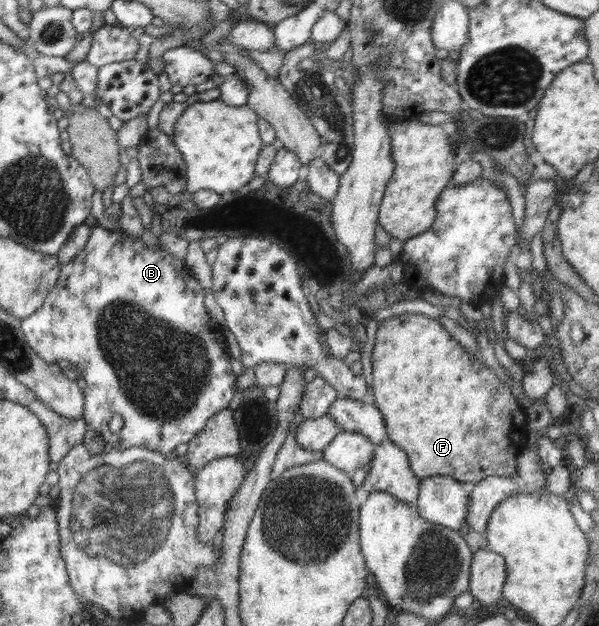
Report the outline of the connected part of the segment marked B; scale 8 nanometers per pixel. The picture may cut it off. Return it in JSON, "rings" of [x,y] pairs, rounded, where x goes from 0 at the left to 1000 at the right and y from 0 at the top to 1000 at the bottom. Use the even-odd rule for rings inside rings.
{"rings":[[[160,356],[152,364],[142,396],[124,411],[122,417],[104,425],[93,455],[80,468],[73,487],[63,492],[60,500],[35,511],[35,527],[45,550],[73,577],[97,580],[97,577],[110,573],[110,577],[135,589],[134,601],[144,609],[144,618],[139,620],[142,641],[139,671],[144,674],[144,684],[165,692],[174,704],[187,708],[194,719],[230,712],[275,727],[289,722],[301,708],[314,708],[342,681],[351,666],[381,652],[381,645],[391,634],[394,599],[391,599],[384,585],[386,567],[379,562],[372,524],[357,514],[344,498],[341,473],[342,463],[337,454],[319,439],[307,415],[294,414],[272,395],[247,396],[235,380],[214,377],[202,364],[199,367],[177,367]],[[190,663],[200,663],[207,671],[202,688],[197,688],[197,692],[187,692],[180,684],[180,674]]]}

